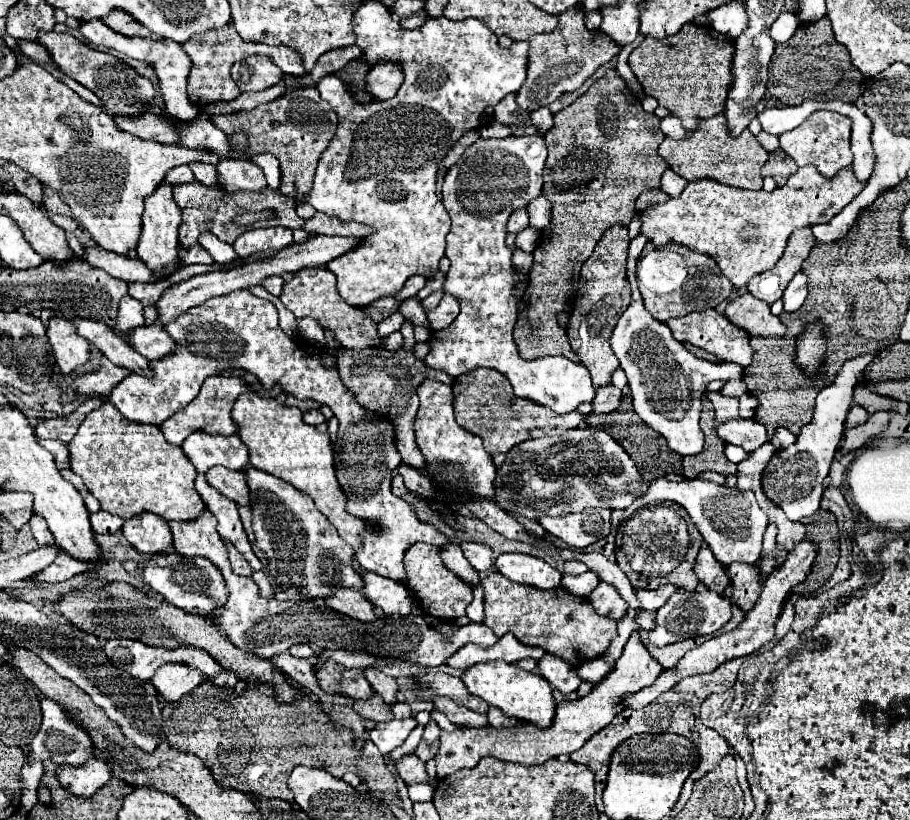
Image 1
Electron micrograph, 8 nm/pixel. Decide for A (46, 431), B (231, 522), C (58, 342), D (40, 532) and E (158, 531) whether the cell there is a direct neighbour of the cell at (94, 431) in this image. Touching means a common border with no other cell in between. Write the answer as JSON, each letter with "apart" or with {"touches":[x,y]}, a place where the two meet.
{"A":{"touches":[84,419]},"B":{"touches":[198,492]},"C":"apart","D":"apart","E":{"touches":[150,512]}}

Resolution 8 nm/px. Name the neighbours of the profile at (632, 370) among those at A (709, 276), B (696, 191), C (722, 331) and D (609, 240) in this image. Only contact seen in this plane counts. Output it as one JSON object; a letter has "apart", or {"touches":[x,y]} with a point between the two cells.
{"A":{"touches":[648,310]},"B":{"touches":[644,235]},"C":{"touches":[672,334]},"D":{"touches":[626,307]}}

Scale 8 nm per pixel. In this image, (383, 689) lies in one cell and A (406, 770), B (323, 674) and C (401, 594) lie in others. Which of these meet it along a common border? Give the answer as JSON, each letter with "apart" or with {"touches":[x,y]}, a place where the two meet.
{"A":"apart","B":{"touches":[369,682]},"C":"apart"}

